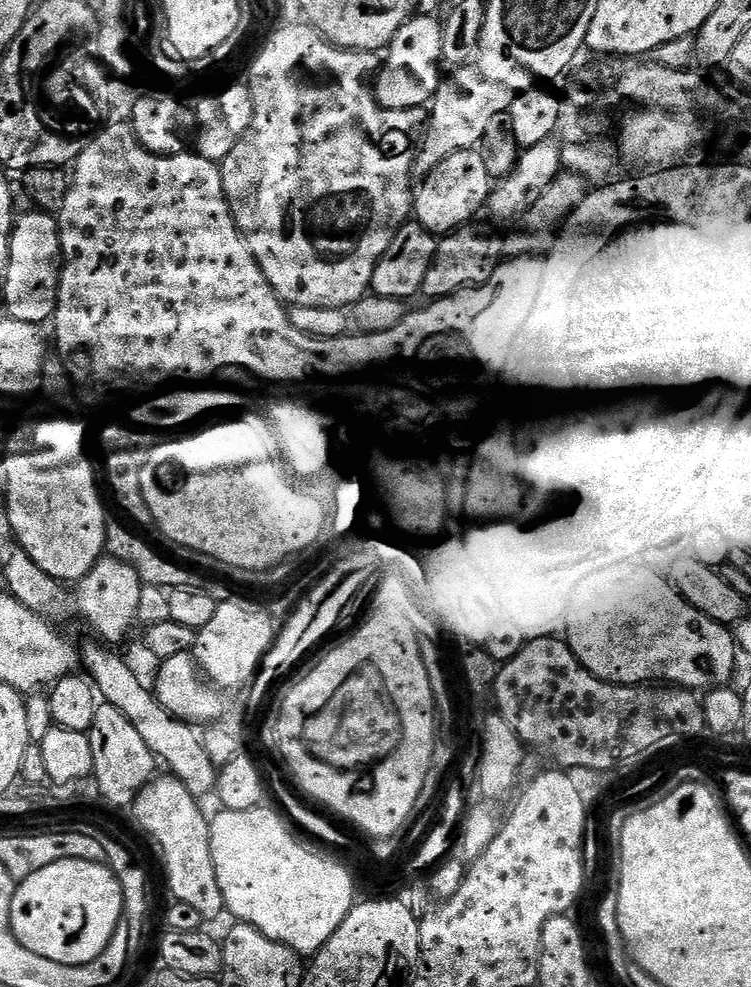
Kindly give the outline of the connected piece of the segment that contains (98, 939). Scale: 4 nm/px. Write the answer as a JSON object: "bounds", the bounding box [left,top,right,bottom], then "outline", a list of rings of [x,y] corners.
{"bounds":[10,860,124,964],"outline":[[[67,860],[54,862],[38,874],[30,874],[30,878],[19,881],[16,893],[10,906],[10,922],[12,933],[34,954],[42,954],[42,958],[50,958],[50,962],[63,964],[85,964],[110,942],[114,930],[122,923],[124,915],[124,892],[120,889],[118,878],[112,873],[107,863],[94,860]]]}

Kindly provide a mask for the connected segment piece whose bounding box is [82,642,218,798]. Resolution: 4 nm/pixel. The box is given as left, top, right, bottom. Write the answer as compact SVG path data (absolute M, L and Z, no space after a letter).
M95 642L88 649L82 652L82 668L85 668L87 675L90 677L99 699L105 704L114 706L114 710L122 710L122 714L126 714L126 718L130 718L130 726L134 726L134 730L138 730L138 734L142 734L142 742L146 742L146 746L156 755L157 761L161 765L164 764L171 775L178 778L178 782L182 782L182 786L186 786L186 790L190 790L190 794L197 798L211 797L216 790L216 777L218 775L218 767L210 760L206 752L206 746L202 739L201 733L191 723L177 720L175 716L169 714L160 703L156 701L155 691L151 687L148 688L142 681L136 677L136 672L116 653L103 643Z

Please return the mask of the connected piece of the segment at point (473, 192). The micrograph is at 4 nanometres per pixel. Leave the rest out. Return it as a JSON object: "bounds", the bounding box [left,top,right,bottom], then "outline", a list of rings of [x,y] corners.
{"bounds":[414,147,490,234],"outline":[[[475,147],[460,148],[457,152],[451,152],[441,158],[429,172],[419,181],[414,192],[414,216],[419,223],[423,224],[433,234],[447,234],[453,231],[454,226],[467,221],[479,208],[485,207],[490,191],[490,173],[486,170],[483,152]]]}

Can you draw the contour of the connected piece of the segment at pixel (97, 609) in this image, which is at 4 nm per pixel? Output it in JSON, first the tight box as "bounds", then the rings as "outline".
{"bounds":[75,558,141,646],"outline":[[[101,558],[75,585],[76,608],[81,618],[101,636],[97,636],[101,641],[116,646],[127,634],[128,627],[137,623],[141,587],[138,574],[130,566],[111,558]]]}

